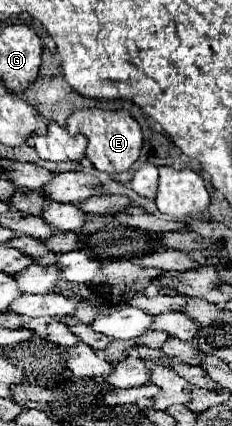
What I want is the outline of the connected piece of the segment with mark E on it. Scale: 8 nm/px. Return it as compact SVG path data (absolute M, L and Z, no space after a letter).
M84 109L84 111L74 111L68 119L68 133L78 135L82 133L88 139L88 149L86 157L90 163L104 173L122 173L128 171L142 149L142 131L140 125L134 117L130 117L128 111L118 109L118 111L102 111L102 109Z

